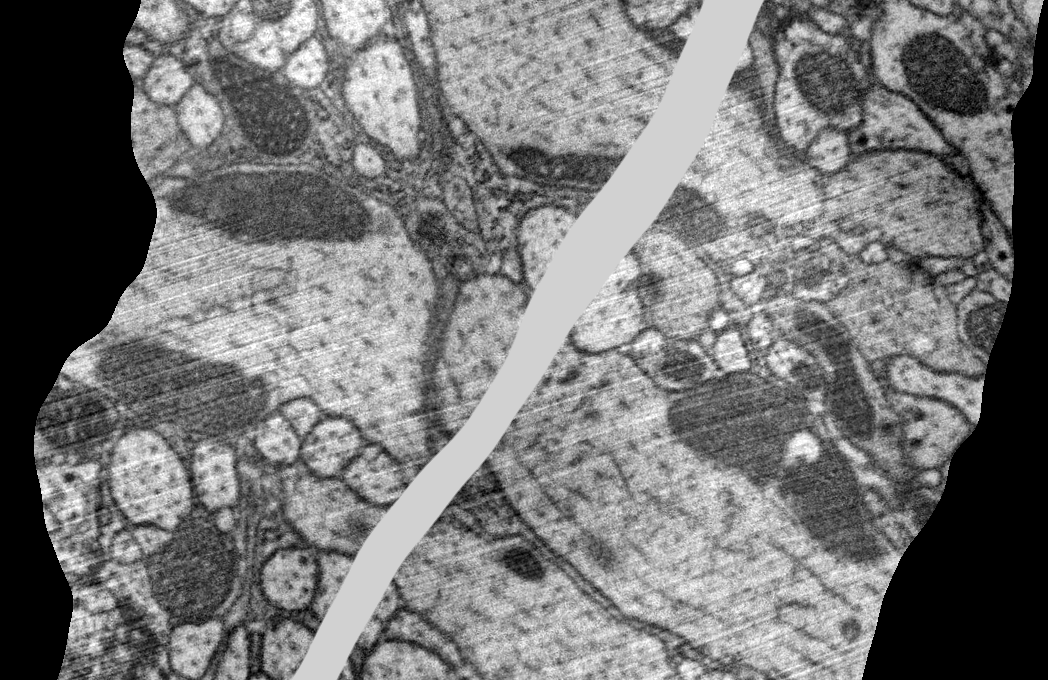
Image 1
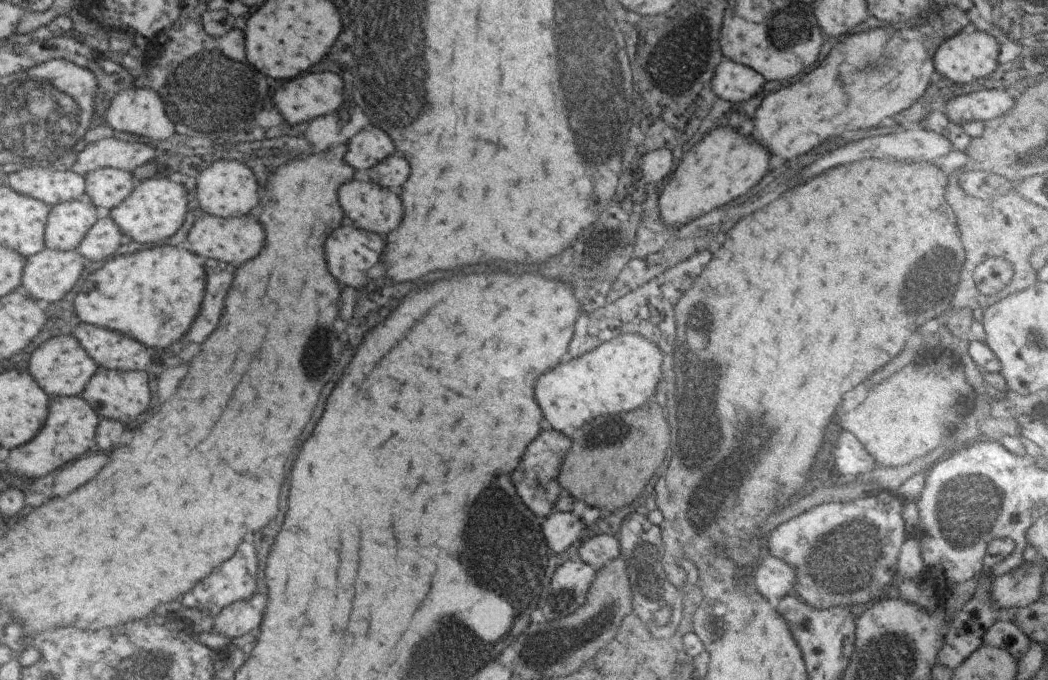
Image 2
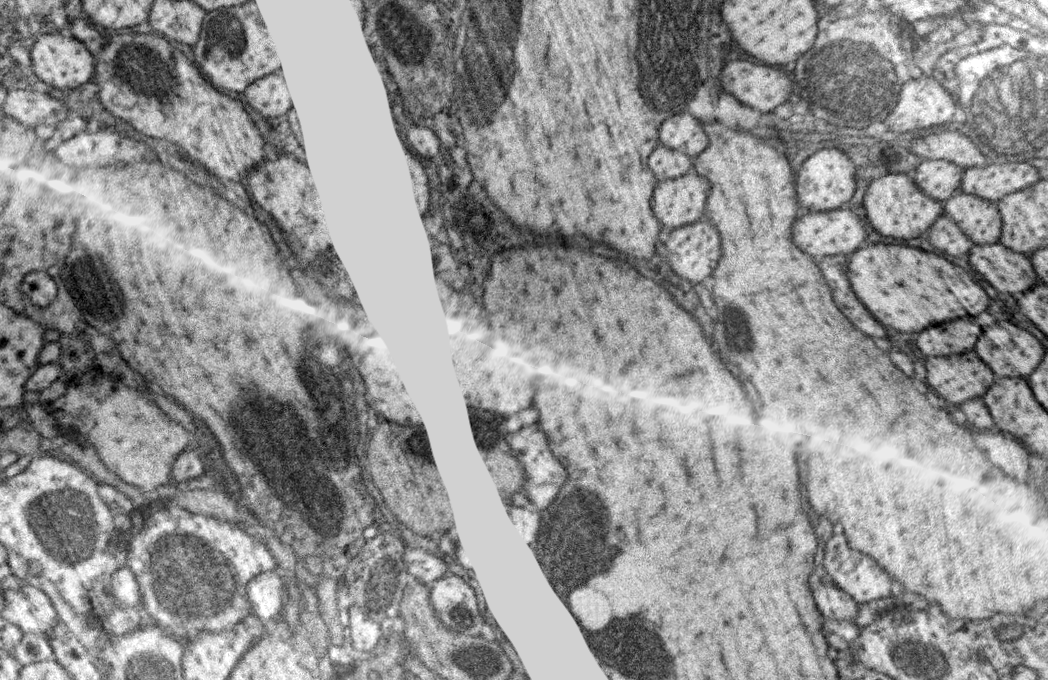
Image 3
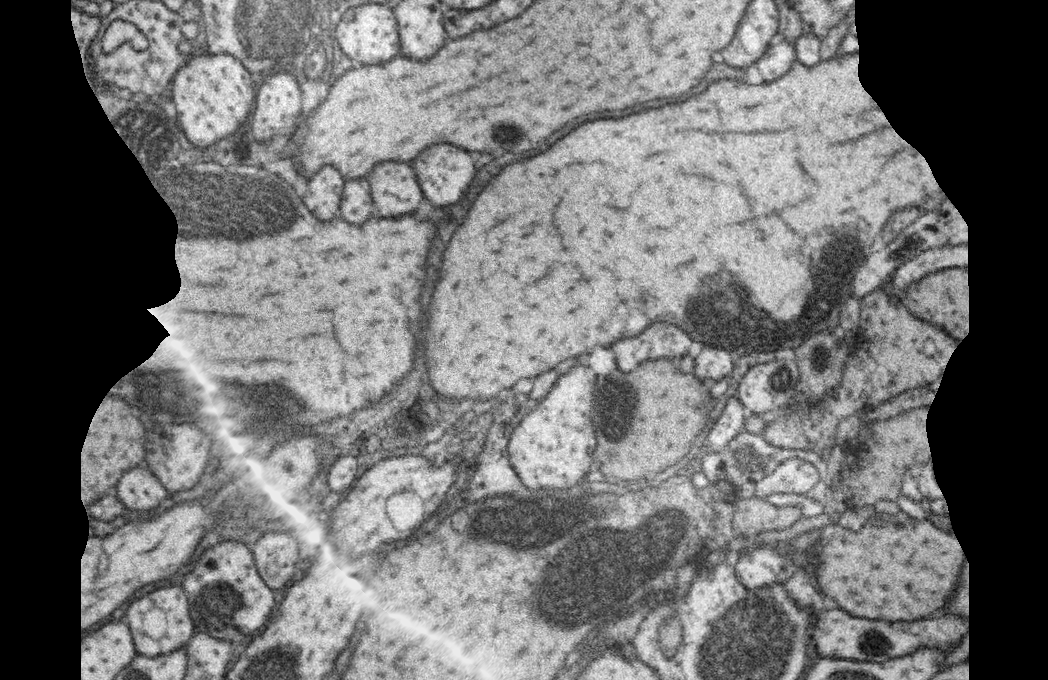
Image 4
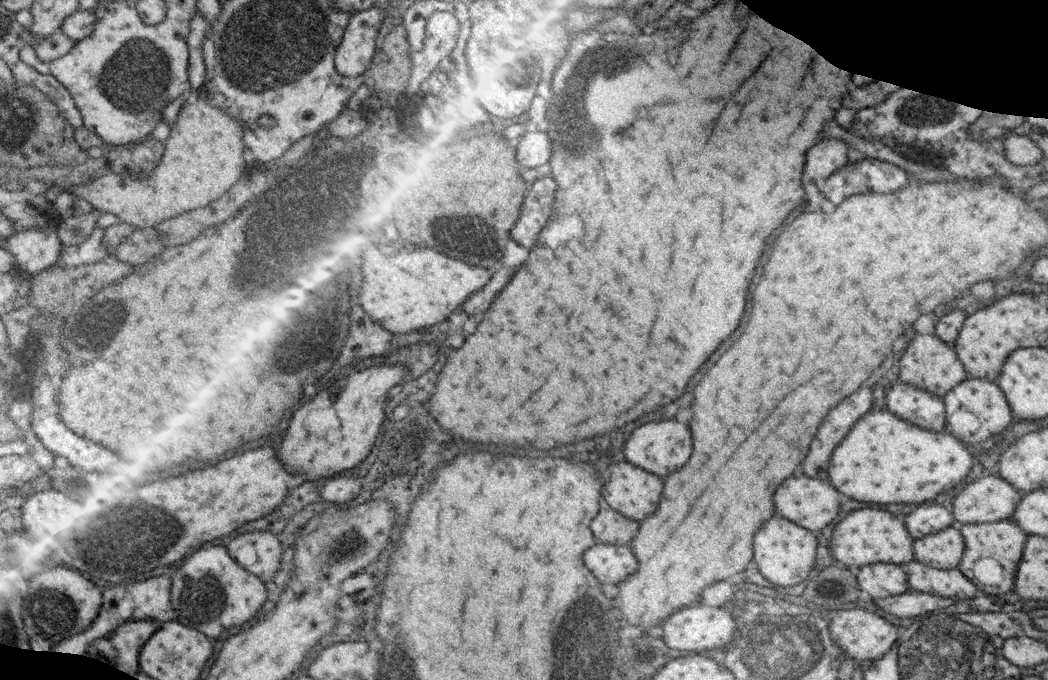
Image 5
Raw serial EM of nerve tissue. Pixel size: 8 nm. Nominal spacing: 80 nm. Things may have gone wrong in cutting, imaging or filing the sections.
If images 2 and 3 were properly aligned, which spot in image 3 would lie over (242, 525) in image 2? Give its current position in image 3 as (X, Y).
(845, 514)

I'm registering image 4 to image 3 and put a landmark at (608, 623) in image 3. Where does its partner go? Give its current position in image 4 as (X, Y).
(810, 286)

